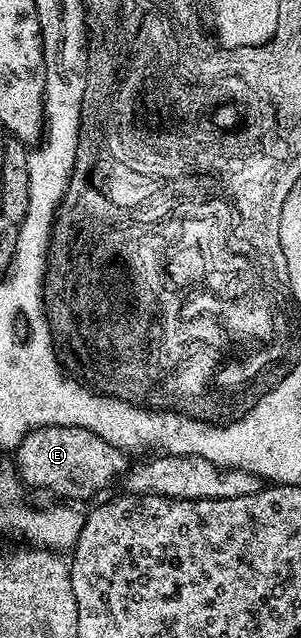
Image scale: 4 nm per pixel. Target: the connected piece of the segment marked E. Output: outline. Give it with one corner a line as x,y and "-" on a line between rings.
43,427
33,429
17,445
16,472
26,486
33,489
46,489
54,493
57,499
64,499
69,503
77,503
87,497
93,496
100,489
105,489
112,483
113,477
120,478
126,472
126,454
111,447
96,437
89,429
77,427

